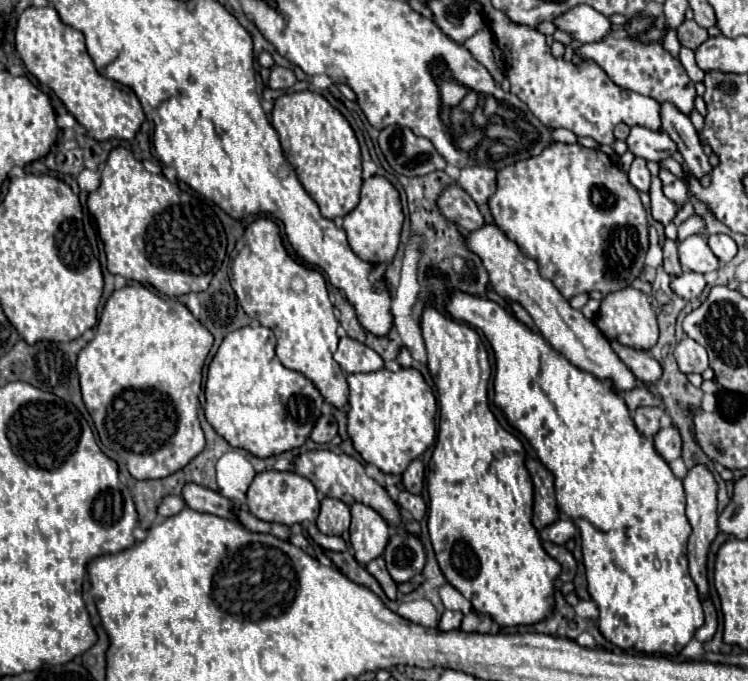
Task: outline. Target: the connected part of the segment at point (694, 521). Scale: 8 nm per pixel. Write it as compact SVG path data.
M695 464L693 468L687 470L685 478L683 478L683 486L685 486L685 496L687 496L687 518L691 522L693 534L689 538L689 546L687 546L687 558L689 558L689 572L693 582L699 588L699 596L701 600L707 598L707 554L711 548L711 542L717 536L717 482L713 472L703 466L703 464Z

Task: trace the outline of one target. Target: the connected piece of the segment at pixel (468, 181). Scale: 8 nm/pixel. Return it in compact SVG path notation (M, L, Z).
M483 166L461 168L457 184L461 184L461 188L477 202L477 206L481 208L485 220L493 222L493 216L489 216L487 200L493 194L493 188L497 188L497 184L495 184L495 170L483 168Z

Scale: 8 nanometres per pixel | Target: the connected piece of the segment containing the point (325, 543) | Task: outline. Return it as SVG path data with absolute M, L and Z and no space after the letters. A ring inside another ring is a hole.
M311 524L311 526L307 528L307 532L309 532L309 536L313 538L313 542L319 544L321 548L325 548L325 550L331 550L331 552L345 552L345 550L347 550L345 540L343 540L341 536L327 536L327 534L319 532L315 524Z

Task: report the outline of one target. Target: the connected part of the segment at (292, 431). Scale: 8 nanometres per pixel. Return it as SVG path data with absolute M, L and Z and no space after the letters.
M245 326L237 332L229 332L221 342L217 354L207 368L205 382L205 418L231 446L243 448L259 458L269 458L293 448L299 448L317 418L321 416L323 396L319 390L299 372L285 368L275 356L275 334L265 326Z

